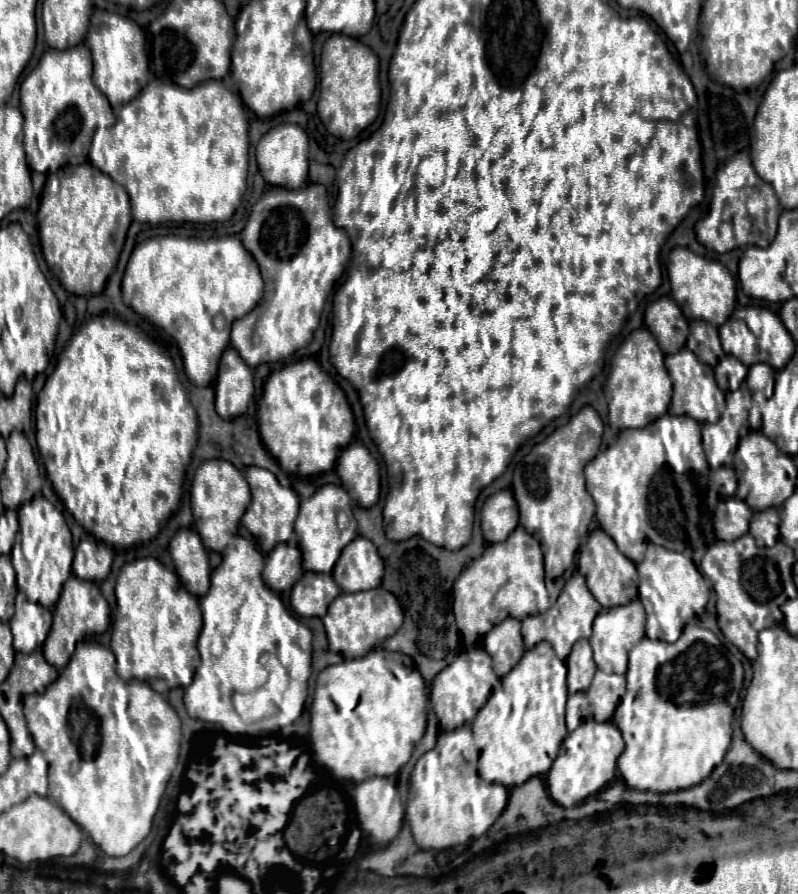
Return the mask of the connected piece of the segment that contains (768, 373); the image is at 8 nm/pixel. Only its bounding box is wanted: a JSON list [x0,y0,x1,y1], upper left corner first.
[745,363,775,399]

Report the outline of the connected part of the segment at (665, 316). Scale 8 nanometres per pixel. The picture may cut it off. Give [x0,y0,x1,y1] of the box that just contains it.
[645,297,687,353]

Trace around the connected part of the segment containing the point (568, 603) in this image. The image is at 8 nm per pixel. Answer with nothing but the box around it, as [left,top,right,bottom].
[521,573,601,659]

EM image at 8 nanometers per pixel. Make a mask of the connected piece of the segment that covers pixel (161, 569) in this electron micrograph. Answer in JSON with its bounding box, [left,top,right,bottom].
[111,557,201,693]

